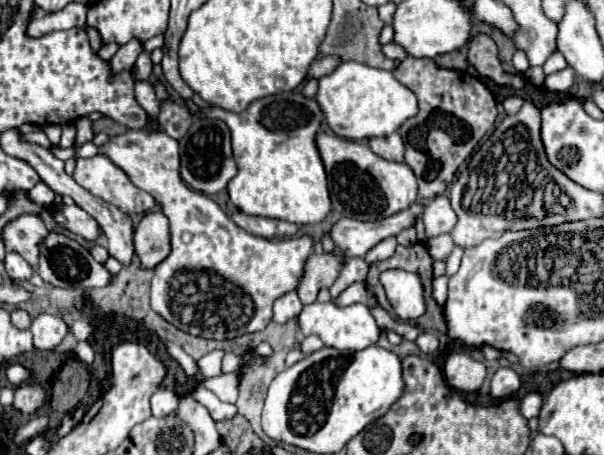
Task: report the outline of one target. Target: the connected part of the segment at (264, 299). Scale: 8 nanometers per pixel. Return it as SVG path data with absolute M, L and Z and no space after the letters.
M129 130L111 136L109 144L101 144L101 148L97 148L97 144L93 142L87 142L81 148L61 148L51 144L49 150L59 160L81 158L81 156L89 158L103 154L113 164L117 164L137 188L149 192L159 202L171 226L171 254L155 268L155 276L151 280L151 308L175 328L207 340L225 340L225 338L231 340L243 334L259 332L265 330L265 326L273 316L271 312L273 302L279 296L297 288L303 272L303 264L313 250L311 236L267 240L239 228L211 198L195 190L189 190L189 186L183 184L183 180L179 178L179 144L165 132Z

